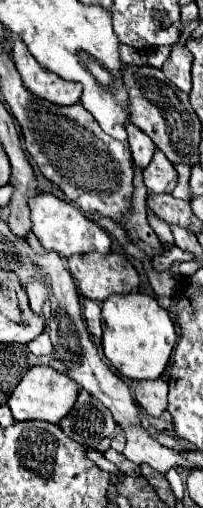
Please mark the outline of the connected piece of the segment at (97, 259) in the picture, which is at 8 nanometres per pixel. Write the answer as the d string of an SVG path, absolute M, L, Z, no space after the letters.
M117 252L71 256L69 272L79 292L95 302L103 302L111 294L129 294L139 288L137 270Z

